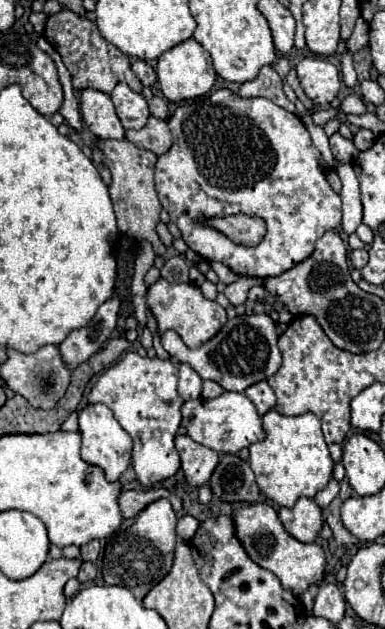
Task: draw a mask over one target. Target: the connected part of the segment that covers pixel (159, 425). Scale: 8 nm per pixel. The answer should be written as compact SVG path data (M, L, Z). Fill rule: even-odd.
M127 351L115 365L111 365L89 393L89 403L105 403L133 439L133 469L145 487L173 477L179 467L179 453L175 449L175 435L181 423L183 399L177 395L177 369L175 357L149 359L135 351Z

